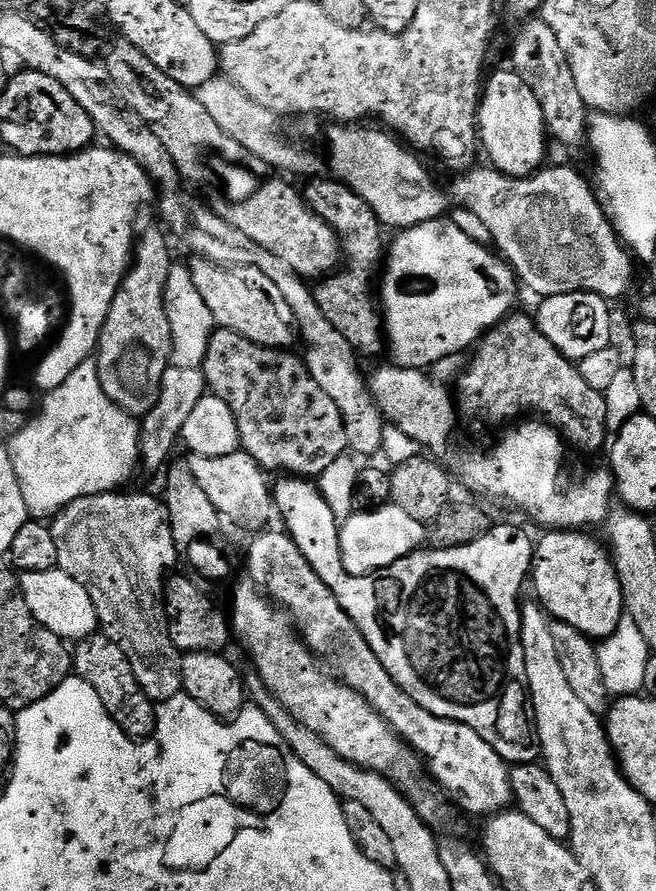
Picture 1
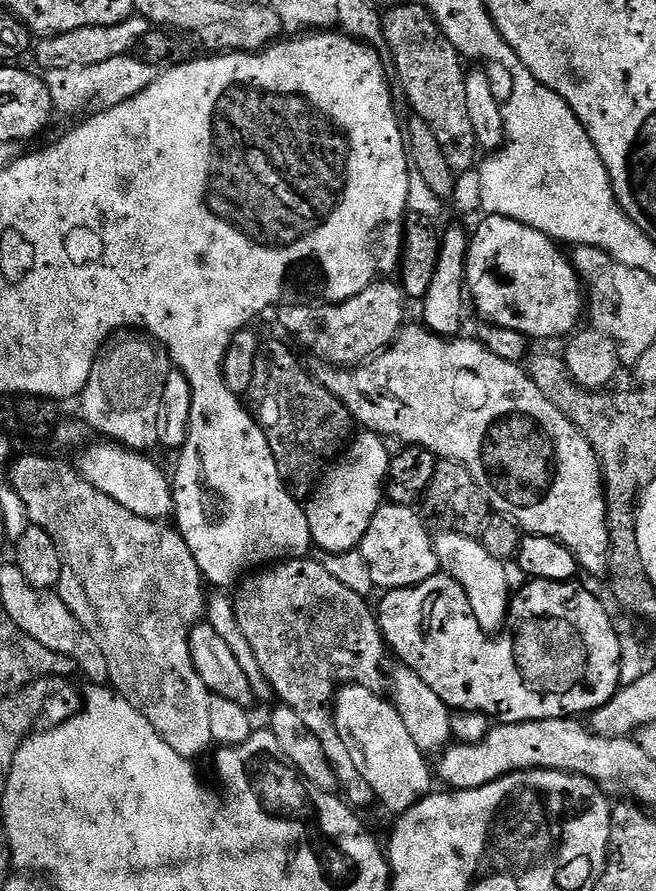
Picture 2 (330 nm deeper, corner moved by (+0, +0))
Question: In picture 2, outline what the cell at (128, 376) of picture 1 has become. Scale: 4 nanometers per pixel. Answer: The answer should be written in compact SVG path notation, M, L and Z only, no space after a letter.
M124 340L109 352L108 349L101 351L92 364L84 391L78 397L83 423L91 431L93 428L104 435L101 437L133 450L149 450L160 444L158 410L166 367L161 349L144 340Z

